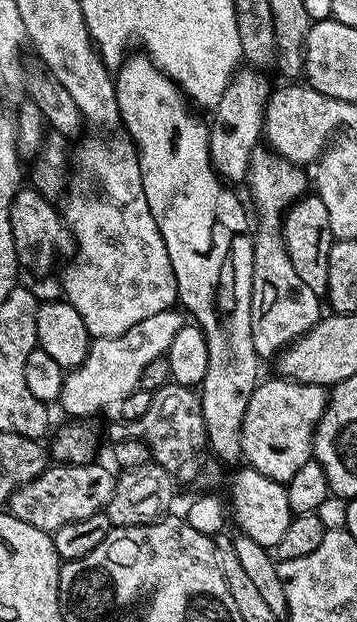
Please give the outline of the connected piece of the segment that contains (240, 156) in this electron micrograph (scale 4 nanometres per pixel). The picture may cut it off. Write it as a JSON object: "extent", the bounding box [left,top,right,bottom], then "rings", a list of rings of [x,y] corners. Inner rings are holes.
{"extent":[209,68,271,184],"rings":[[[251,68],[235,73],[221,102],[215,107],[215,118],[210,123],[209,153],[213,168],[224,181],[231,184],[242,183],[248,177],[250,158],[264,133],[265,108],[271,93],[271,85],[264,76],[264,73]]]}

